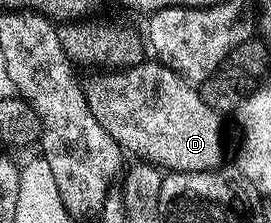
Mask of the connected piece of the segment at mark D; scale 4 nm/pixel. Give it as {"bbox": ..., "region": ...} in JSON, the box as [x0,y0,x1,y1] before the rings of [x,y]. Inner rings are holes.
{"bbox":[86,59,224,173],"region":[[[144,59],[131,69],[108,72],[99,81],[99,89],[86,90],[87,102],[101,127],[114,139],[120,149],[131,153],[140,162],[158,167],[163,171],[184,173],[219,169],[223,161],[224,118],[213,107],[199,98],[199,90],[155,59]]]}

